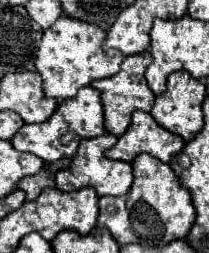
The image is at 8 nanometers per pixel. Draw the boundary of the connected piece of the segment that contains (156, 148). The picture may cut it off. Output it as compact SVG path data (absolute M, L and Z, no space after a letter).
M137 110L133 112L133 122L129 124L127 132L119 136L117 144L107 152L107 158L133 162L135 156L147 152L159 158L161 162L169 162L171 156L183 150L183 146L183 138L161 128L149 112Z

